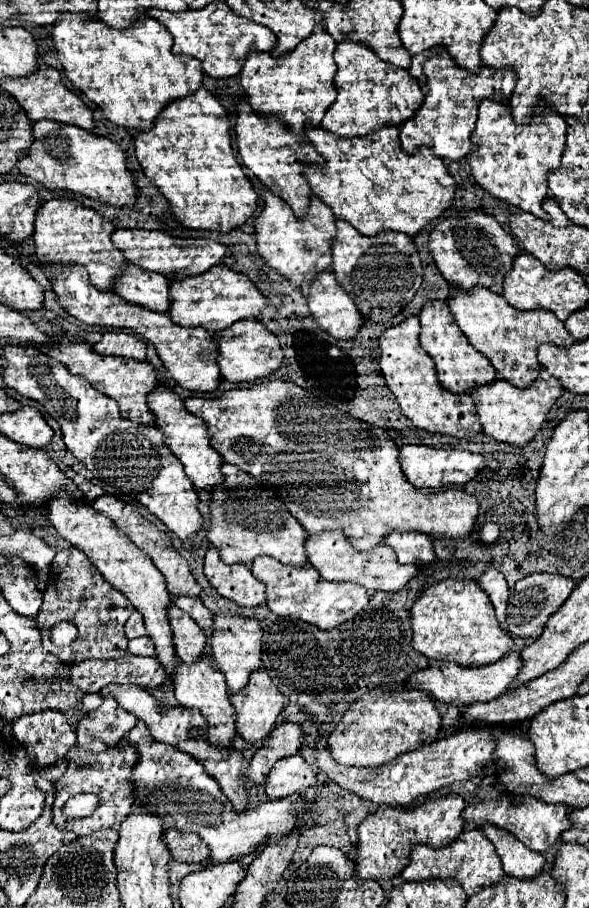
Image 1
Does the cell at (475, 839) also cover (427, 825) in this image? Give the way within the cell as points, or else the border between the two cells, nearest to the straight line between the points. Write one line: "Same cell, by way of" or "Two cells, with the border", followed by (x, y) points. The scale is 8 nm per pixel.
Two cells, with the border (400, 875), (408, 865), (410, 850), (415, 845), (425, 844), (431, 845), (434, 848), (445, 847), (445, 845), (450, 845), (455, 841), (467, 828)

